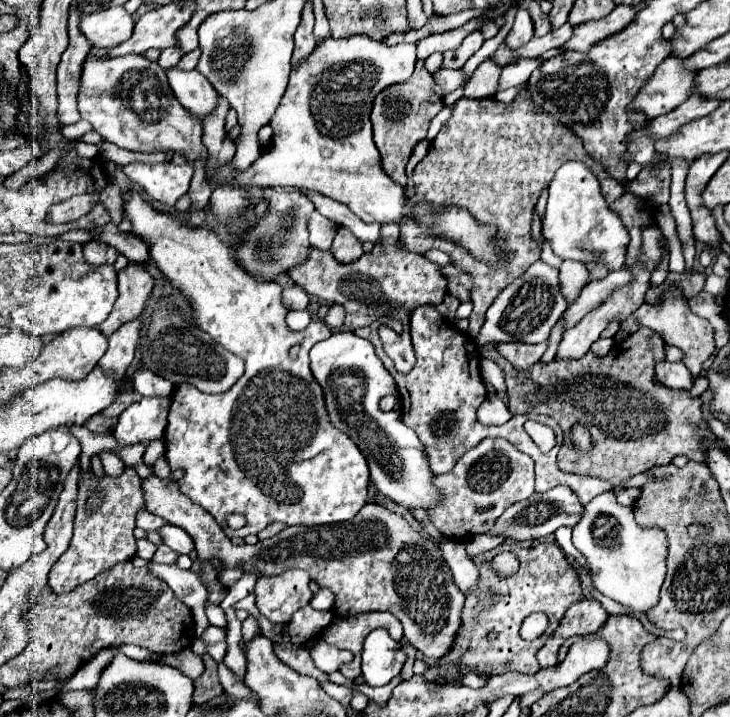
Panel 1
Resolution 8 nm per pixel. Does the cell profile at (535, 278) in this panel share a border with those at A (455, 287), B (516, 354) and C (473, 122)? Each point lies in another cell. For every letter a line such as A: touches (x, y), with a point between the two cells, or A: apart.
A: apart
B: touches (517, 341)
C: touches (498, 294)

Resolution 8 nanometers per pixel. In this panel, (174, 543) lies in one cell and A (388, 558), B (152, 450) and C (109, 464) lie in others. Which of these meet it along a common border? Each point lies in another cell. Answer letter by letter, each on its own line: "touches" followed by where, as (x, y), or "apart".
A: touches (184, 531)
B: apart
C: apart

